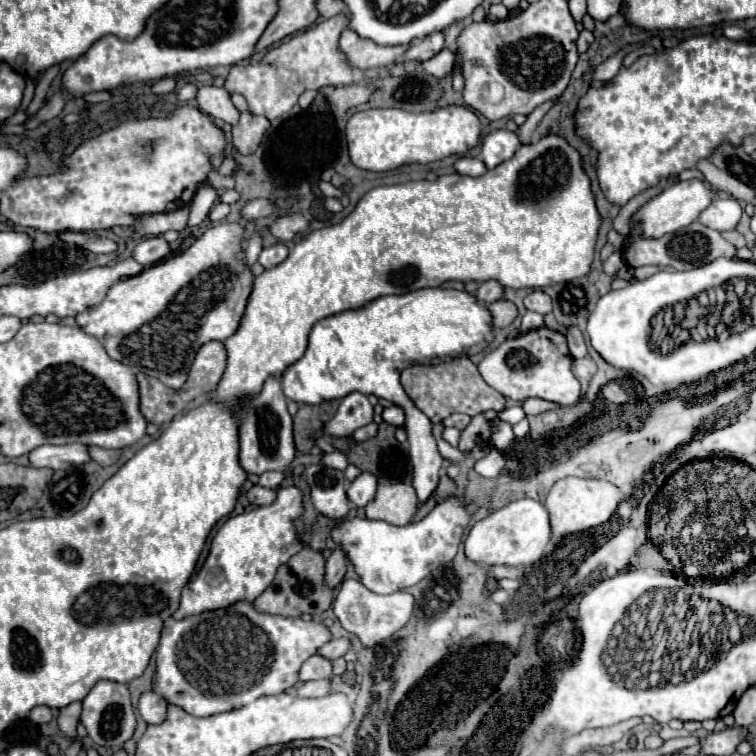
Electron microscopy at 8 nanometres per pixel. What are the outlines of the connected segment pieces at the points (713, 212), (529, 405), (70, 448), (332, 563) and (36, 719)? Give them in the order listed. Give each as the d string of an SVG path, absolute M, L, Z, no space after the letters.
M715 197L713 203L707 209L703 209L697 221L715 231L731 231L739 223L741 213L743 209L739 201L729 197Z
M527 399L523 403L523 409L527 415L539 415L539 413L545 413L549 409L555 409L555 407L559 407L559 405L555 405L551 401L543 401L543 399Z
M41 445L29 453L31 467L49 467L49 469L69 469L89 461L85 445Z
M335 549L329 559L327 559L327 565L325 565L325 585L329 589L335 589L341 585L343 581L343 575L345 575L345 569L347 569L347 557L341 549Z
M35 707L31 713L29 713L29 719L33 721L33 723L37 723L37 725L41 725L41 723L49 723L51 721L51 709L49 707Z

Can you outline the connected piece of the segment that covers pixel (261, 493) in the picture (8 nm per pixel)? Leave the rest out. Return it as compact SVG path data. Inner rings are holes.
M253 485L253 489L249 489L245 495L253 505L271 505L271 501L275 501L275 491L261 485Z

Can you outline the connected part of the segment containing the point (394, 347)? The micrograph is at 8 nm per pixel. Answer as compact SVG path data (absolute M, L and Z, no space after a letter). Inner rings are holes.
M439 287L439 289L419 289L405 295L379 297L357 311L355 309L343 311L339 315L331 315L315 323L309 335L309 345L305 355L283 373L281 385L287 399L295 403L303 403L303 405L317 405L321 401L343 399L347 393L353 393L353 391L359 391L363 395L373 393L381 399L401 405L407 413L405 431L409 437L409 455L413 463L413 489L417 493L419 503L425 503L439 485L443 457L439 455L435 437L431 435L431 421L407 399L399 383L399 373L413 363L441 363L459 355L477 353L483 347L487 347L491 341L493 341L493 331L491 331L491 313L487 311L487 305L465 291Z

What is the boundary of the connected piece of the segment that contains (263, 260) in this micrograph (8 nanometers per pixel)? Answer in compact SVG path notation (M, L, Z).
M277 243L273 247L265 247L259 255L259 263L265 267L265 269L271 269L275 265L279 265L283 259L287 257L287 247L283 243Z

